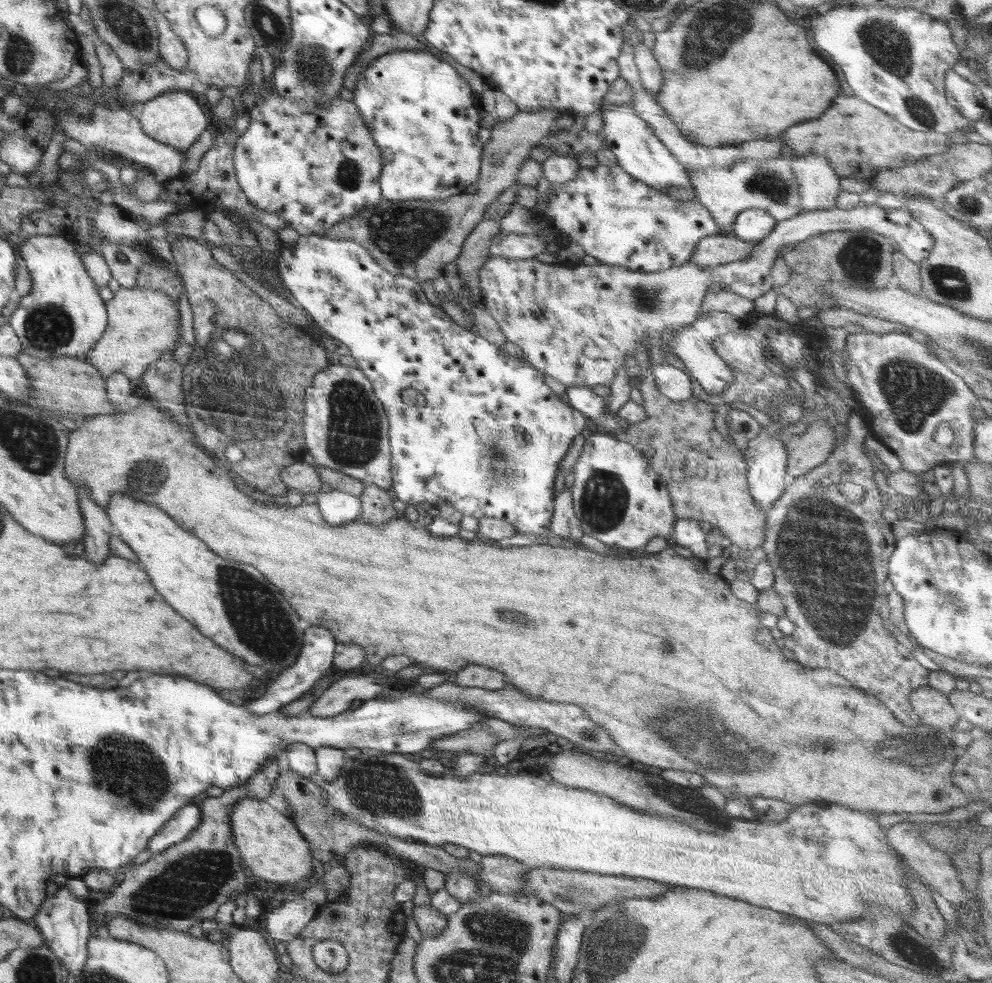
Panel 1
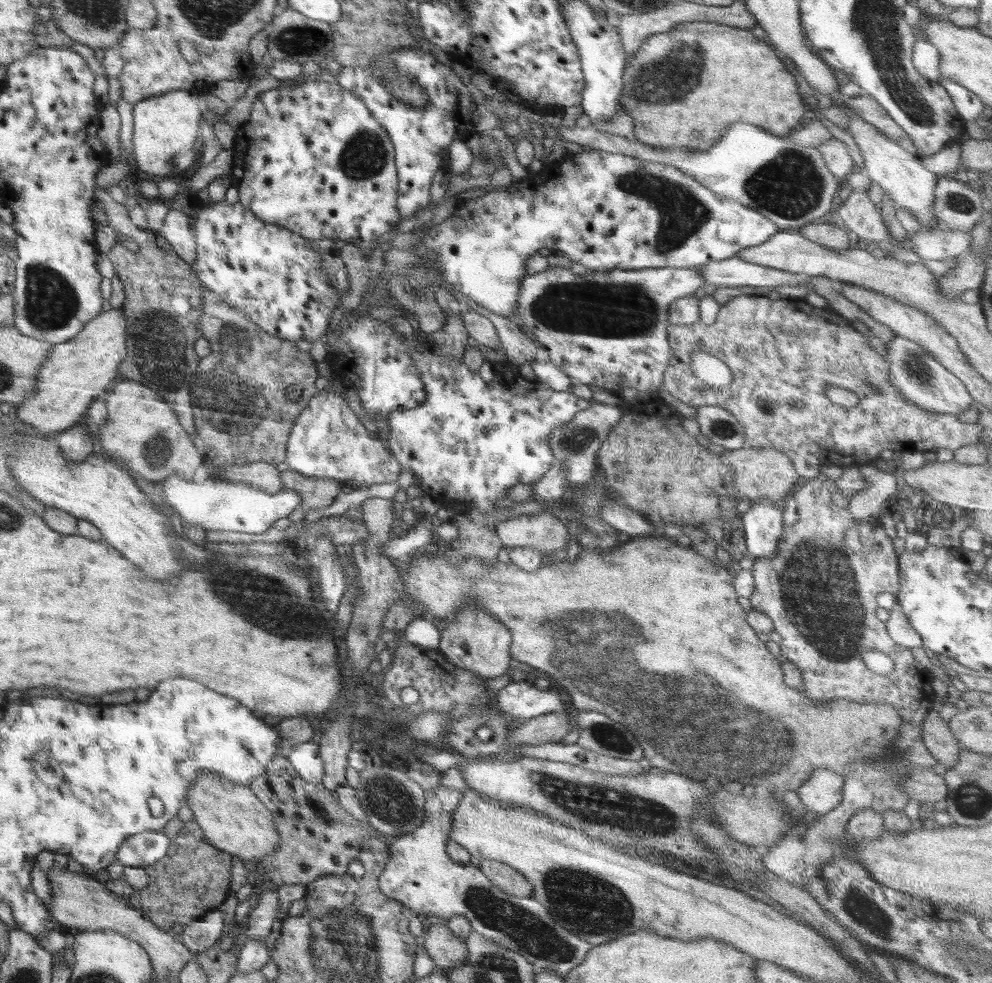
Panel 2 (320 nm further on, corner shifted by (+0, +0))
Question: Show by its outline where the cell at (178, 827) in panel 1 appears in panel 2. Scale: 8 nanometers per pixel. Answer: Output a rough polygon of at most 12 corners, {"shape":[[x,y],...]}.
{"shape":[[163,831],[128,837],[119,851],[124,867],[162,863],[171,840]]}

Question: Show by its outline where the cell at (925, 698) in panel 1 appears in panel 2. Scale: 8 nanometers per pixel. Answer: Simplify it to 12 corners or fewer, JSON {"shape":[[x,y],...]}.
{"shape":[[933,709],[921,724],[921,737],[938,764],[959,761],[962,745]]}

